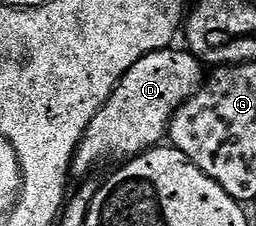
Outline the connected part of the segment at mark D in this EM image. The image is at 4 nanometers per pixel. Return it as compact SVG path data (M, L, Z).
M172 47L162 49L161 51L153 51L149 55L145 55L141 59L137 59L137 63L133 63L133 67L129 67L129 71L117 83L117 87L113 91L113 95L109 95L109 99L101 107L101 111L97 111L97 115L93 115L93 123L89 123L89 127L85 131L85 135L81 139L81 143L75 152L75 159L71 162L71 172L79 179L87 179L91 172L98 165L103 165L106 161L115 161L114 163L123 163L132 157L138 157L141 153L146 153L148 149L154 149L160 144L159 141L168 136L171 120L177 110L183 106L188 99L203 88L205 84L205 73L203 77L203 69L205 65L200 58L186 48Z

